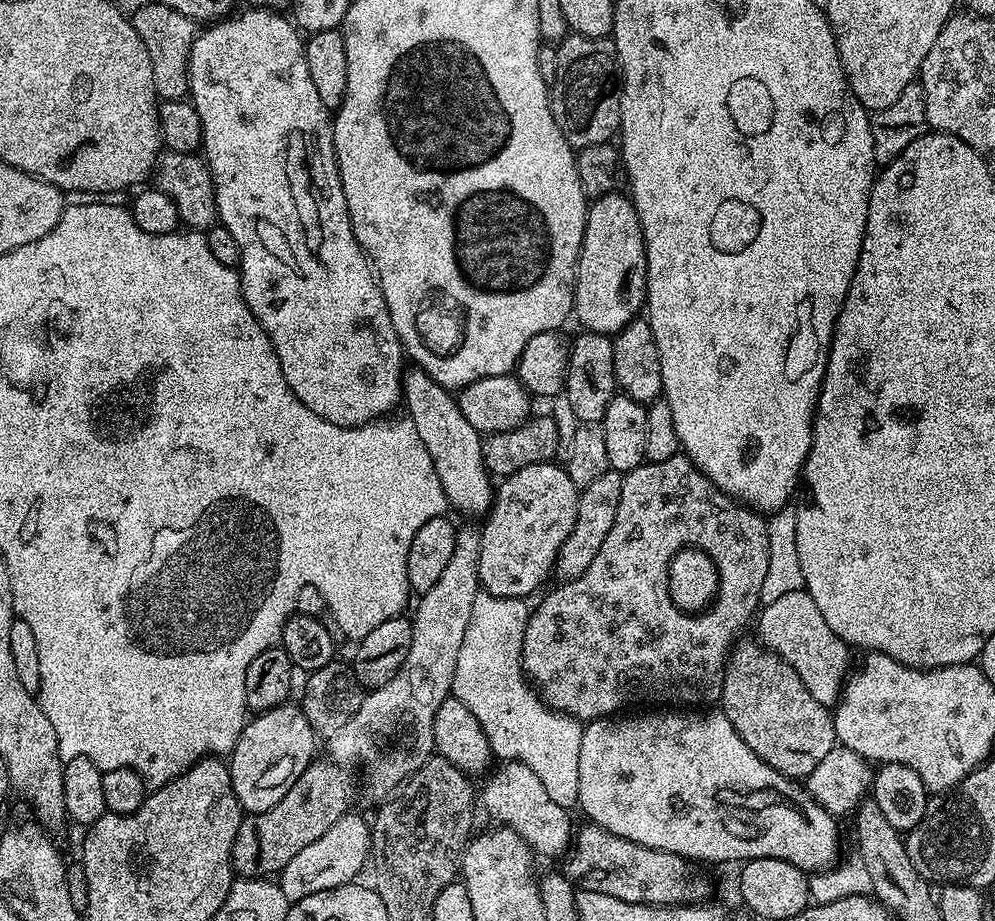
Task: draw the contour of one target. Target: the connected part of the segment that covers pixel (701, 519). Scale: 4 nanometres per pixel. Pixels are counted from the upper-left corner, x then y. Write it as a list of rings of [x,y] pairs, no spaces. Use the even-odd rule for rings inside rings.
[[[683,454],[666,458],[666,462],[645,462],[639,464],[633,472],[627,473],[622,482],[622,494],[618,501],[618,510],[614,517],[614,526],[606,535],[602,548],[590,563],[586,572],[573,580],[557,583],[557,588],[541,602],[531,609],[526,626],[526,634],[522,642],[522,662],[524,674],[529,681],[534,682],[540,699],[557,712],[567,712],[581,722],[600,720],[604,716],[619,713],[627,704],[635,700],[669,700],[672,706],[712,706],[717,703],[722,694],[724,681],[724,667],[728,665],[728,654],[734,647],[734,641],[741,635],[740,631],[748,624],[748,619],[757,615],[761,607],[760,595],[762,582],[766,578],[766,566],[770,562],[770,542],[768,541],[768,521],[755,508],[740,503],[732,496],[727,496],[706,474],[702,474],[693,460]],[[683,548],[703,548],[716,562],[716,573],[720,584],[716,587],[716,599],[707,610],[699,614],[684,612],[670,598],[668,589],[668,571],[672,556],[681,552]]]

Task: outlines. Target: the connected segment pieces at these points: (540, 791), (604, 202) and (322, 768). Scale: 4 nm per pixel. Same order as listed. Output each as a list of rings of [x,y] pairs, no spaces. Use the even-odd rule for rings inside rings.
[[[506,760],[497,763],[483,780],[484,789],[481,792],[479,789],[478,800],[484,803],[485,810],[496,819],[493,821],[514,830],[514,834],[522,837],[533,853],[560,857],[567,853],[574,839],[574,823],[568,817],[569,809],[558,806],[558,802],[546,794],[546,786],[538,782],[538,774],[534,774],[530,766],[517,760]]]
[[[607,192],[589,203],[584,245],[576,261],[574,316],[590,332],[615,334],[641,315],[648,294],[648,254],[640,219],[627,195]]]
[[[331,758],[320,759],[313,759],[308,769],[298,778],[298,782],[294,782],[290,790],[286,790],[286,794],[273,808],[265,812],[253,812],[241,819],[232,847],[232,871],[237,877],[268,878],[280,873],[286,862],[294,858],[294,854],[299,854],[305,846],[310,846],[310,842],[318,842],[318,838],[322,838],[322,834],[326,834],[326,830],[330,830],[330,826],[334,826],[334,822],[338,822],[338,818],[345,816],[353,807],[352,795],[356,788],[352,785],[351,774],[348,773],[351,771]]]

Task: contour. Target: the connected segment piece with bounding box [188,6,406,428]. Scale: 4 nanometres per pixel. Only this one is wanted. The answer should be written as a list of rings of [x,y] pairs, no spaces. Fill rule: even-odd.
[[[245,8],[245,12],[237,11],[227,18],[209,23],[205,27],[208,29],[205,32],[203,29],[197,35],[188,55],[188,92],[190,102],[198,110],[198,118],[202,124],[202,156],[208,165],[208,173],[212,176],[212,185],[216,191],[216,214],[219,223],[223,224],[226,230],[230,230],[230,234],[234,234],[234,242],[238,242],[240,289],[244,292],[245,302],[270,338],[272,350],[282,366],[282,374],[290,390],[307,408],[314,410],[314,414],[338,426],[357,428],[370,420],[387,417],[391,413],[388,411],[395,404],[401,403],[406,353],[394,330],[394,322],[390,319],[390,310],[386,306],[380,282],[376,279],[372,265],[352,229],[346,194],[342,190],[340,171],[336,165],[336,151],[332,145],[330,110],[318,98],[318,89],[310,78],[310,68],[304,57],[305,41],[287,15],[270,8]]]

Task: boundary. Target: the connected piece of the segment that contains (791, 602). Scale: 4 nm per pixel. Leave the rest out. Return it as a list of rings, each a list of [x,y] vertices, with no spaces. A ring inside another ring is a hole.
[[[808,591],[786,594],[763,605],[758,612],[759,620],[759,643],[769,652],[781,656],[796,671],[798,678],[802,678],[802,686],[806,686],[806,690],[810,690],[818,702],[826,706],[835,705],[850,672],[850,648],[842,638],[838,638],[838,634],[834,634],[834,630],[830,630],[830,626],[826,626],[822,610],[818,610],[818,605],[814,598],[810,598]]]

